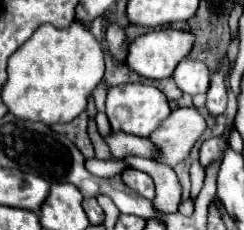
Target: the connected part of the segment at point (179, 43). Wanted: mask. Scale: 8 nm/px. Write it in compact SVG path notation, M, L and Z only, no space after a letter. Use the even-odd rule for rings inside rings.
M154 30L130 44L128 66L146 78L168 78L190 54L194 36L188 30Z

